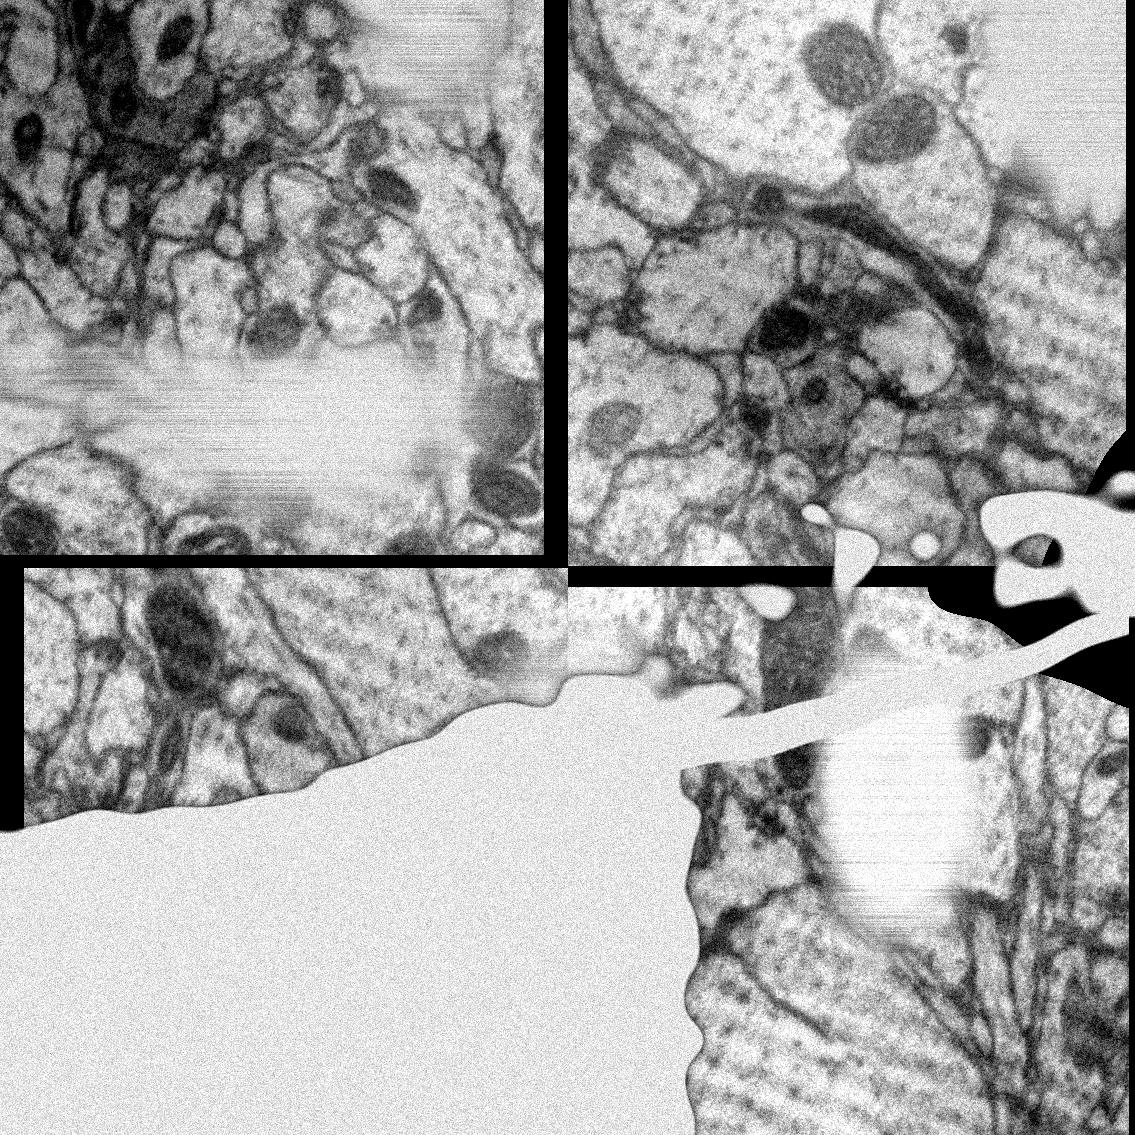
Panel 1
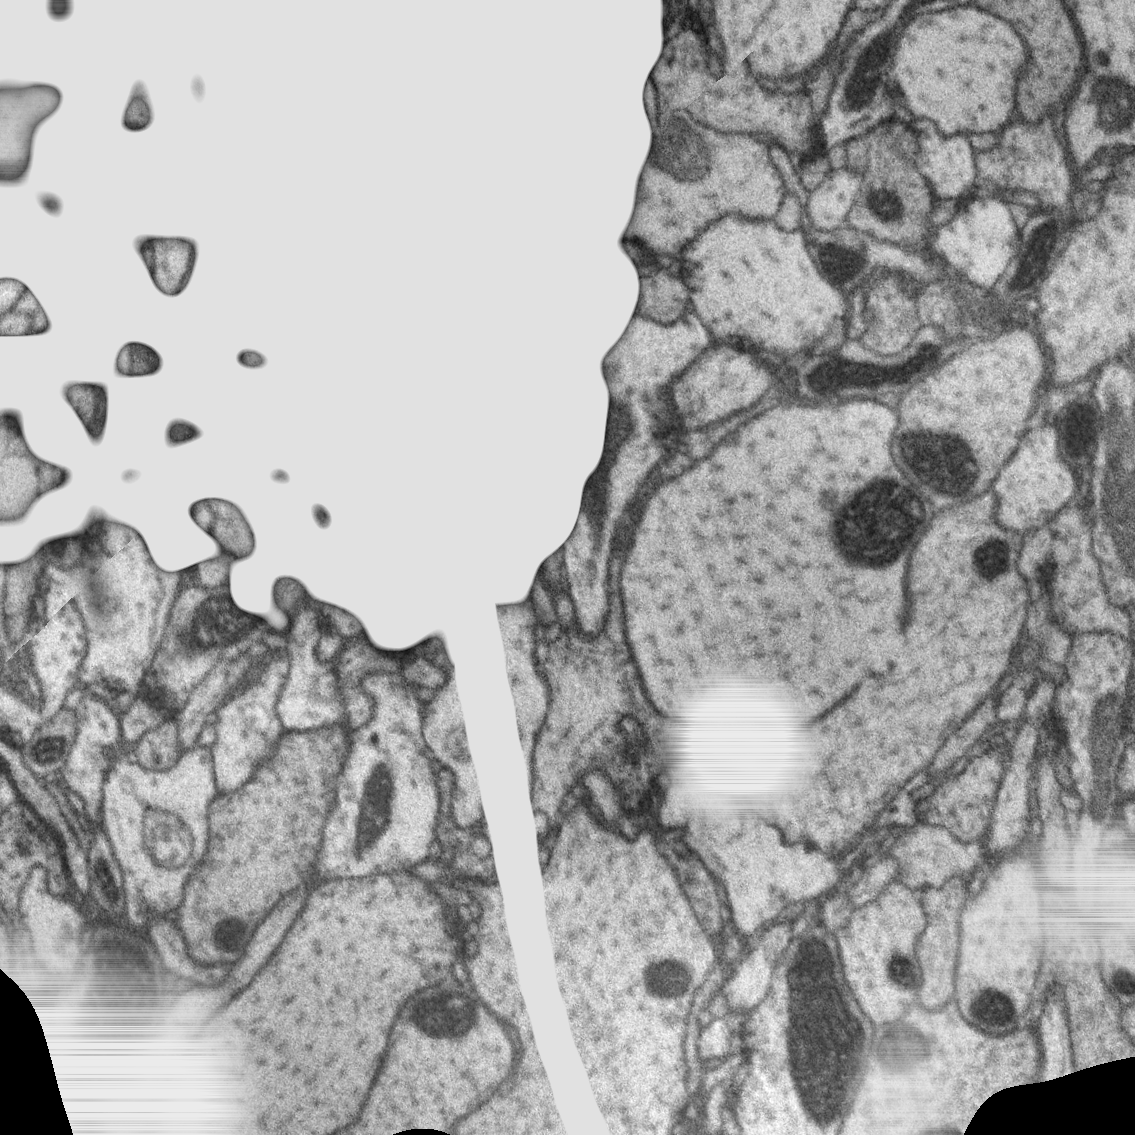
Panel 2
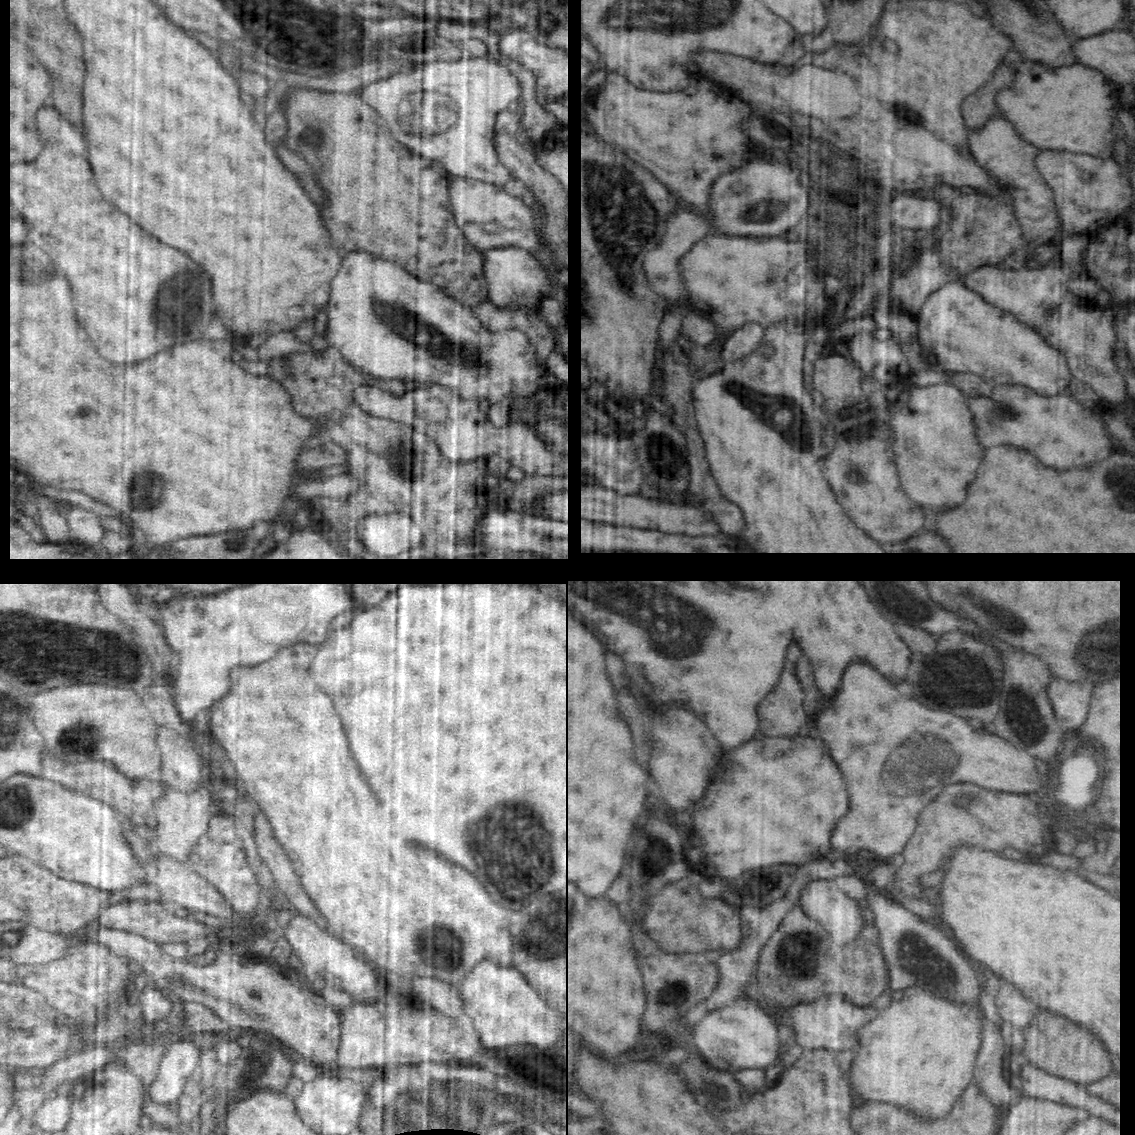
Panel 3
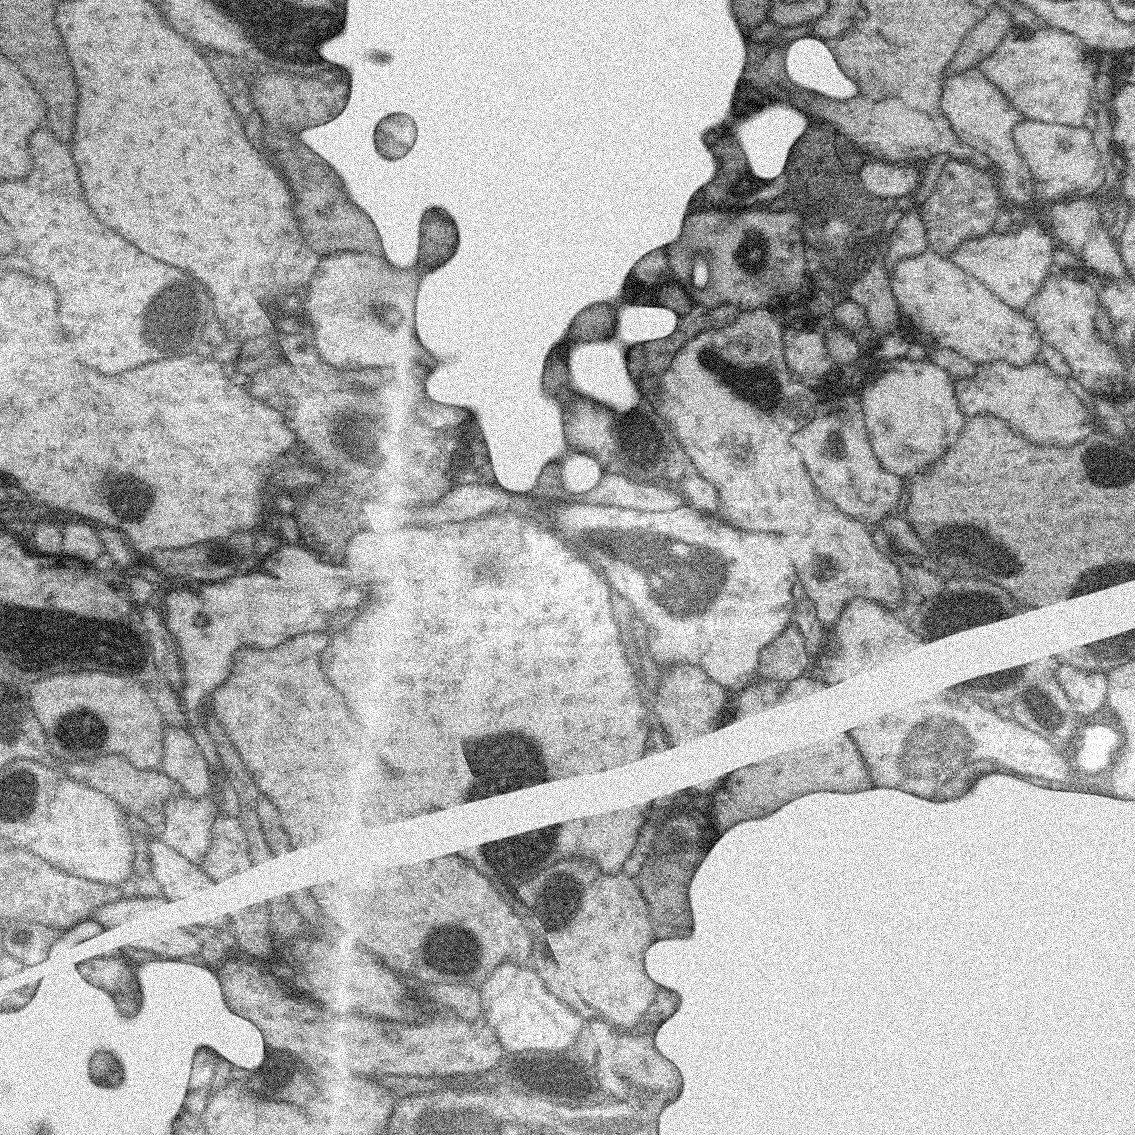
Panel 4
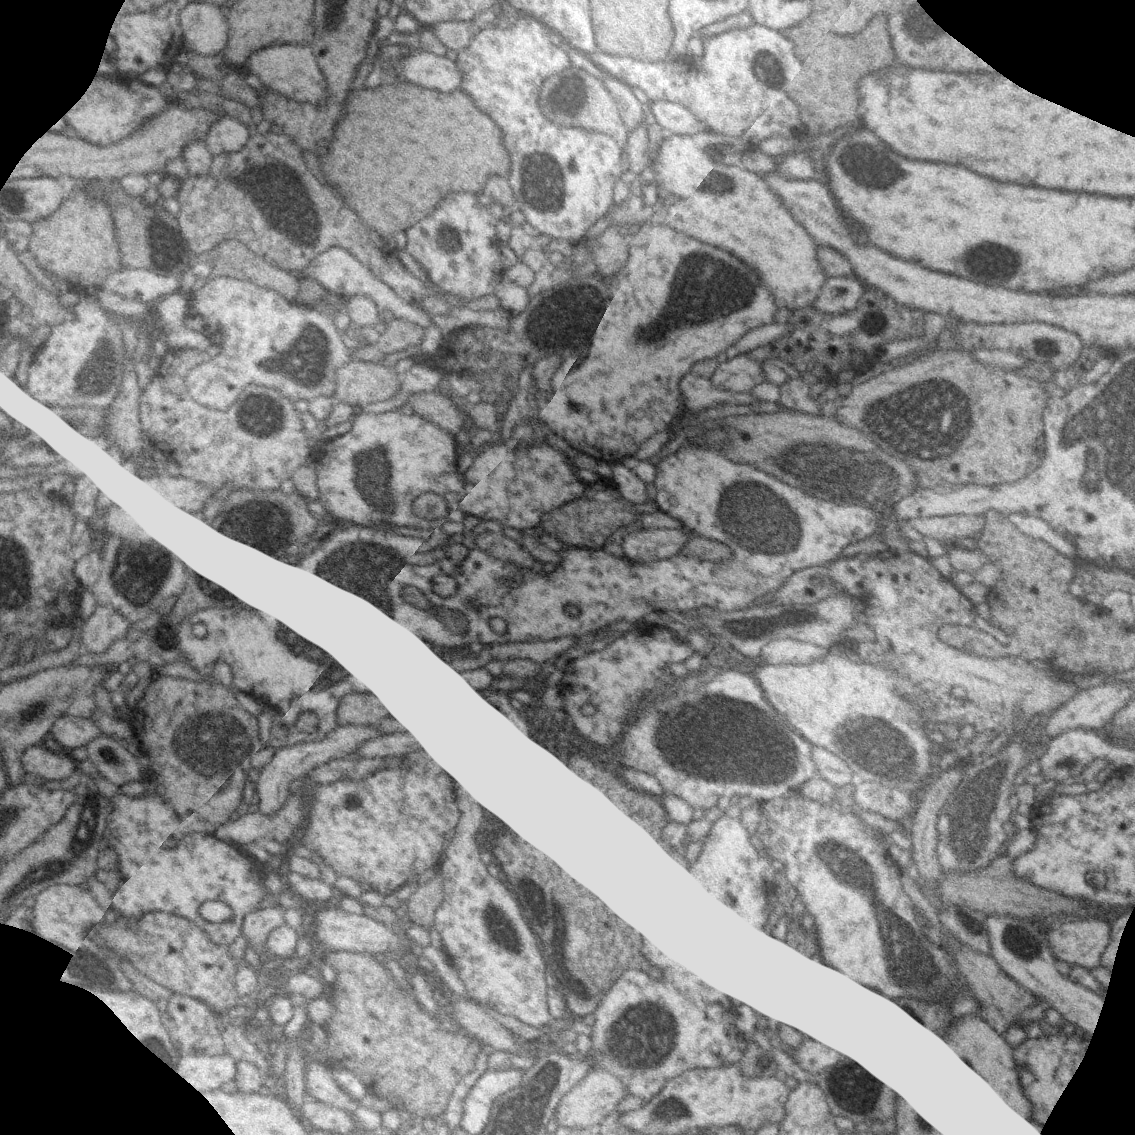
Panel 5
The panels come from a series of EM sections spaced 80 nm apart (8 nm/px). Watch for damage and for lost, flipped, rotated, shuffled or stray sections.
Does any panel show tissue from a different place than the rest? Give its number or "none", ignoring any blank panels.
5

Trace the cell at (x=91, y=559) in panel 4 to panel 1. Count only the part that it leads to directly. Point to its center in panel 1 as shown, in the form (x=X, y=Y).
(x=688, y=642)

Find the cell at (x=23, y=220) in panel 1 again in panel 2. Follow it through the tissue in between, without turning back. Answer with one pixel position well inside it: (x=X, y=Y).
(x=10, y=328)

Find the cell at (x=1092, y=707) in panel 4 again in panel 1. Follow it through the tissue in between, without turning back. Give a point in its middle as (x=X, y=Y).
(x=471, y=534)

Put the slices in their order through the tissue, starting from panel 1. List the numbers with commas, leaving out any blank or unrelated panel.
1, 2, 3, 4

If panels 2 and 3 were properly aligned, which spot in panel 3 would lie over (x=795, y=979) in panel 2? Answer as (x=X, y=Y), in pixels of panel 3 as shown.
(x=102, y=636)

